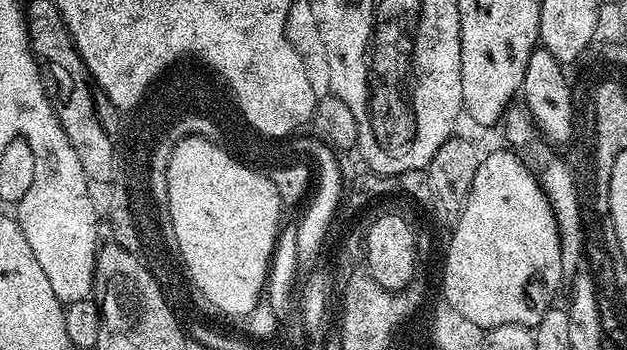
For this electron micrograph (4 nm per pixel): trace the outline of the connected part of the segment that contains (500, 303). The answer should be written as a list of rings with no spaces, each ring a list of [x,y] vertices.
[[[511,148],[507,150],[495,150],[492,154],[484,153],[479,160],[477,176],[473,176],[473,188],[469,188],[469,196],[465,200],[463,210],[459,213],[459,223],[450,231],[451,243],[447,246],[447,263],[443,266],[443,294],[446,305],[457,308],[465,320],[473,320],[473,324],[482,326],[484,331],[492,330],[495,326],[526,326],[533,328],[545,316],[545,312],[551,309],[556,301],[555,293],[559,290],[559,285],[565,281],[563,265],[561,264],[561,240],[559,239],[559,229],[553,208],[547,199],[547,193],[536,175],[531,174],[531,170],[518,158],[516,151]]]

